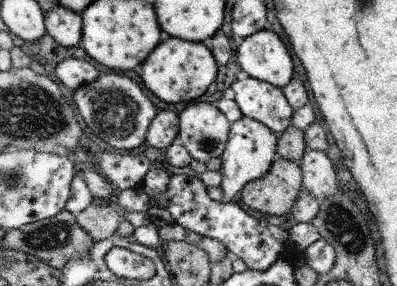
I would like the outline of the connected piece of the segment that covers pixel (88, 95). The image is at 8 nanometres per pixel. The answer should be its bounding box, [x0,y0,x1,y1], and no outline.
[73,71,159,150]

